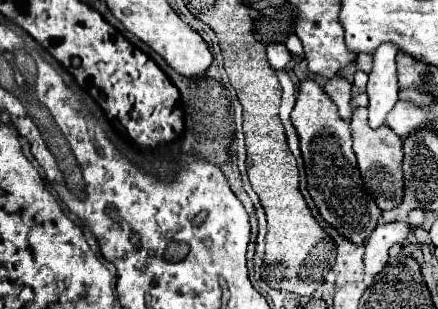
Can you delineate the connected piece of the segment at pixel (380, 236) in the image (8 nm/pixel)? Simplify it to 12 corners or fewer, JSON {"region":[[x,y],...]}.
{"region":[[406,222],[380,224],[366,242],[364,274],[386,266],[392,244],[412,234]]}

